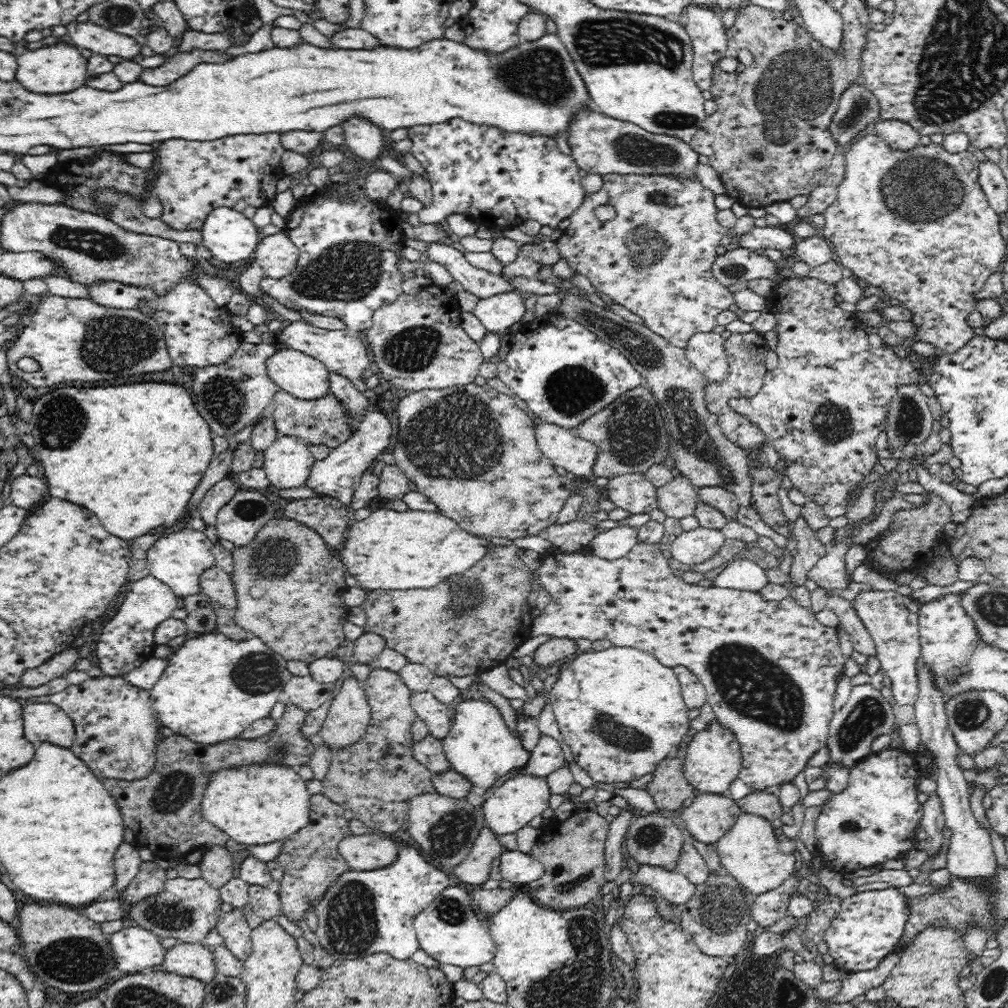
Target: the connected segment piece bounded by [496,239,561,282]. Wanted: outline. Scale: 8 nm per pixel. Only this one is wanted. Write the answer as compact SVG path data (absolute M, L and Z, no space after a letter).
M543 239L534 244L521 245L514 262L503 266L500 277L511 282L516 277L536 277L542 264L556 264L561 259L557 241Z

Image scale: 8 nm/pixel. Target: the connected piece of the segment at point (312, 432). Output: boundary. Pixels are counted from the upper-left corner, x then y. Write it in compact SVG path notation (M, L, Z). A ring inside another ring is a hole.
M278 390L272 400L272 406L272 420L279 435L296 436L307 445L324 444L330 449L337 448L353 436L347 410L332 394L320 397L320 400L300 400L286 391Z

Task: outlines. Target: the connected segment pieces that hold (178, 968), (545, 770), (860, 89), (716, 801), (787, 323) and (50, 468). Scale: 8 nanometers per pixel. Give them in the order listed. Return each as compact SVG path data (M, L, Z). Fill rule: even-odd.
M177 943L166 952L164 971L180 976L194 977L204 984L217 974L212 950L200 943Z
M542 735L531 750L531 757L521 770L521 774L544 778L564 766L564 755L562 755L558 741L550 736Z
M854 83L841 96L837 111L829 124L829 131L843 149L850 145L868 124L878 119L878 101L864 85Z
M701 793L694 797L690 806L682 810L679 824L684 826L694 840L715 844L732 828L740 813L741 808L732 799L716 793Z
M792 277L782 280L768 298L769 309L776 318L776 348L774 352L778 364L772 374L764 381L763 387L752 398L730 400L730 407L740 415L746 415L754 425L764 432L766 441L780 450L782 444L794 442L792 434L816 434L818 432L818 464L812 462L806 454L784 454L788 464L788 478L793 487L800 490L805 498L817 502L828 518L842 516L848 508L848 496L864 477L872 473L877 464L876 440L887 428L890 402L901 386L914 385L918 378L918 369L912 361L899 357L892 346L876 333L866 331L860 320L852 313L838 307L836 285L812 278Z
M144 382L144 384L130 384L130 386L108 386L108 388L86 388L82 392L76 390L76 387L62 388L62 390L50 391L40 397L40 400L34 404L32 418L30 420L30 435L33 437L33 446L29 449L33 453L35 463L41 469L41 477L45 480L48 489L48 496L45 500L58 498L78 504L89 511L94 512L104 528L113 536L118 536L121 540L132 542L140 536L146 536L155 528L168 528L184 514L186 514L188 501L192 498L194 489L198 488L210 461L214 457L213 453L213 435L211 429L198 412L190 394L182 388L182 386L172 386L172 384L156 384L156 382ZM66 394L68 394L68 404L78 402L78 406L74 406L72 410L66 410Z

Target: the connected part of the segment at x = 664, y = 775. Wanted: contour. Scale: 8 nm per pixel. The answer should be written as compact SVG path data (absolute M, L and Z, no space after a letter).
M671 755L658 763L653 780L647 784L658 810L678 810L694 794L694 787L684 777L683 761Z

